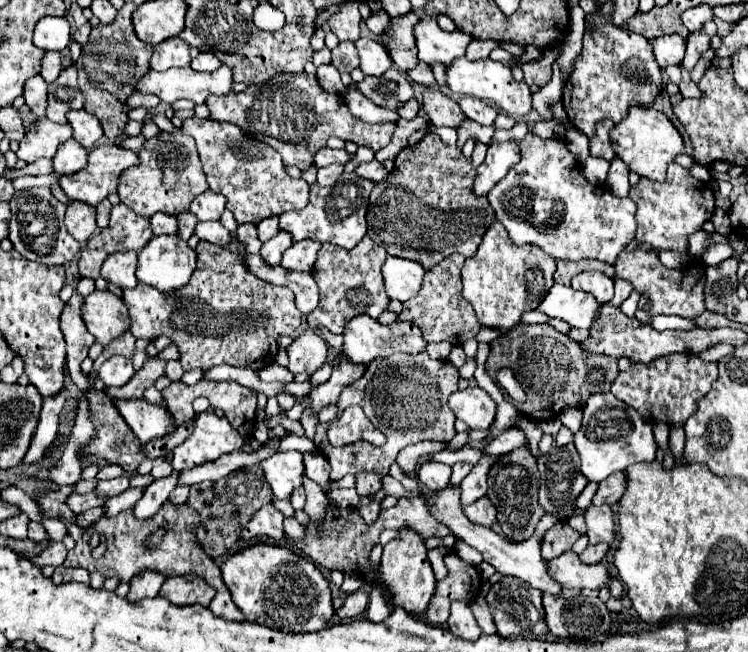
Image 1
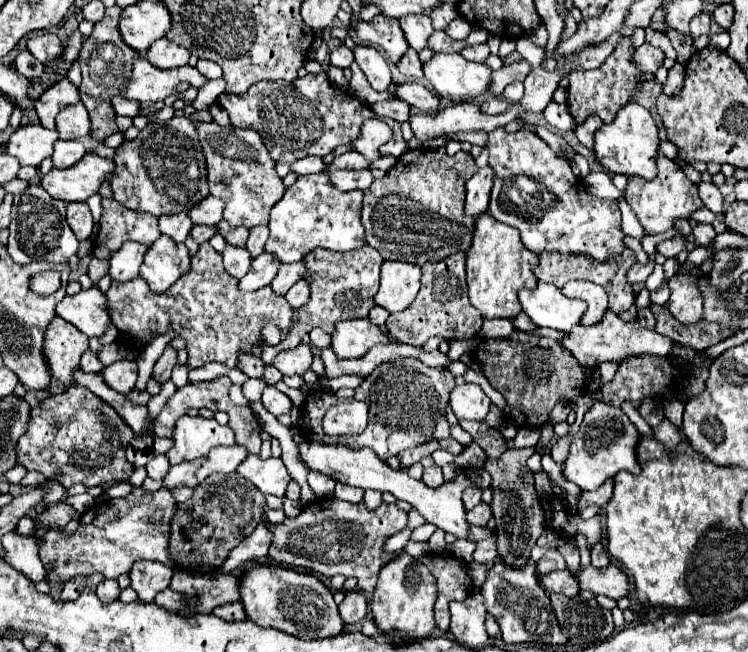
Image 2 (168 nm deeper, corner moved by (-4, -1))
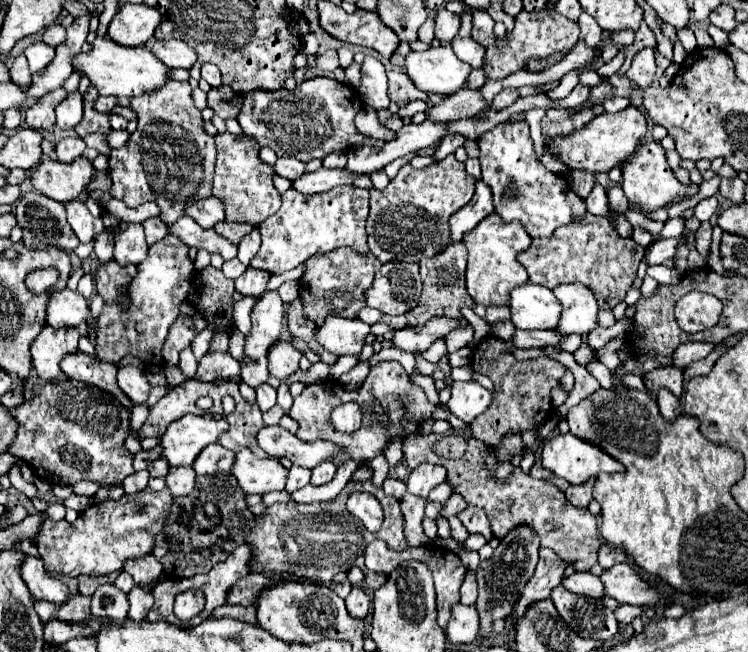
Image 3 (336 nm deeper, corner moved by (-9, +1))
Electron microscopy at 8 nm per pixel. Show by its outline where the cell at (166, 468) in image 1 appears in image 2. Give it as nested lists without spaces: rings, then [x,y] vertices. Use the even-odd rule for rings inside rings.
[[[165,454],[155,456],[155,458],[145,466],[145,470],[147,470],[147,476],[149,476],[149,478],[153,478],[153,480],[163,480],[165,474],[169,472],[167,456],[165,456]]]

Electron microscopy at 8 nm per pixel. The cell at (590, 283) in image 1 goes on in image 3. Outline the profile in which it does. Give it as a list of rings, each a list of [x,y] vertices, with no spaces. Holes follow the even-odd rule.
[[[562,284],[554,288],[554,294],[562,304],[562,320],[558,324],[562,334],[590,334],[598,326],[600,306],[588,286]]]

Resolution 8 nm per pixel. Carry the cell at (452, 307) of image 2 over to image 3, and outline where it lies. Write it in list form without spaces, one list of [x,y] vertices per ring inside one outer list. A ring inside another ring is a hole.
[[[456,242],[452,246],[448,246],[444,252],[436,254],[434,258],[424,258],[420,260],[420,276],[424,282],[422,288],[422,296],[416,308],[408,310],[404,316],[408,320],[408,326],[418,326],[424,324],[436,316],[452,316],[458,320],[458,328],[466,328],[468,320],[462,316],[462,308],[474,308],[474,300],[468,296],[466,284],[464,284],[464,272],[466,272],[466,258],[468,252],[464,248],[464,242]]]

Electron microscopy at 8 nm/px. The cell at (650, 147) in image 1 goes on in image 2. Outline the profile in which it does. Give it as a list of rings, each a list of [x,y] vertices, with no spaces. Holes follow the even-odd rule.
[[[631,102],[623,106],[615,120],[609,124],[603,124],[595,132],[593,140],[593,156],[603,166],[605,172],[611,174],[625,174],[625,176],[643,176],[643,178],[655,178],[655,156],[659,154],[659,136],[655,120],[651,118],[649,110]]]

